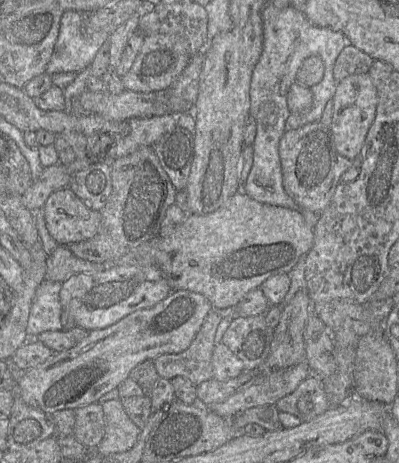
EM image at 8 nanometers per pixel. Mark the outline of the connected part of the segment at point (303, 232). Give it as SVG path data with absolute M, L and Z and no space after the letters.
M238 191L217 210L196 215L188 213L167 237L155 237L134 248L114 263L96 263L76 257L68 246L58 245L47 257L45 279L64 282L71 276L83 272L101 272L111 265L153 265L158 267L173 291L189 290L205 296L213 309L236 306L250 290L259 288L269 277L288 272L295 266L301 256L306 255L313 246L314 230L303 215L293 209L261 203Z

